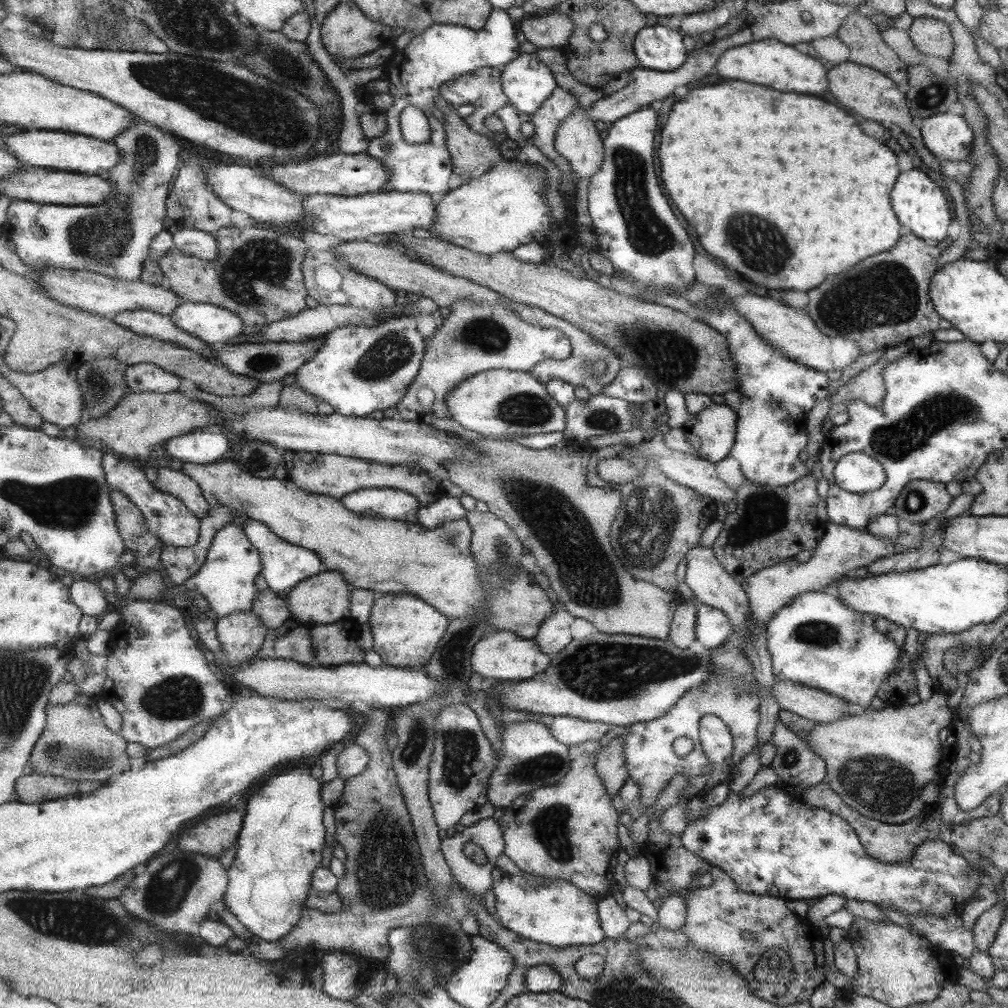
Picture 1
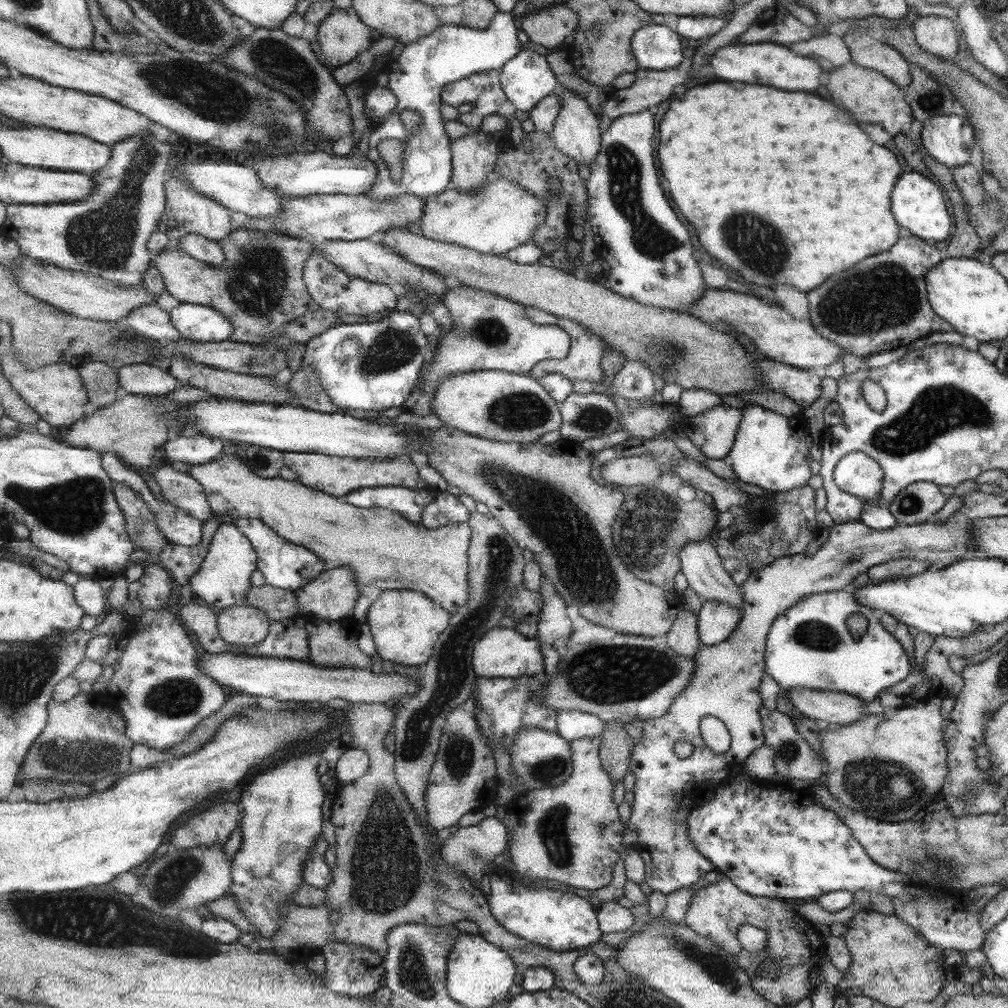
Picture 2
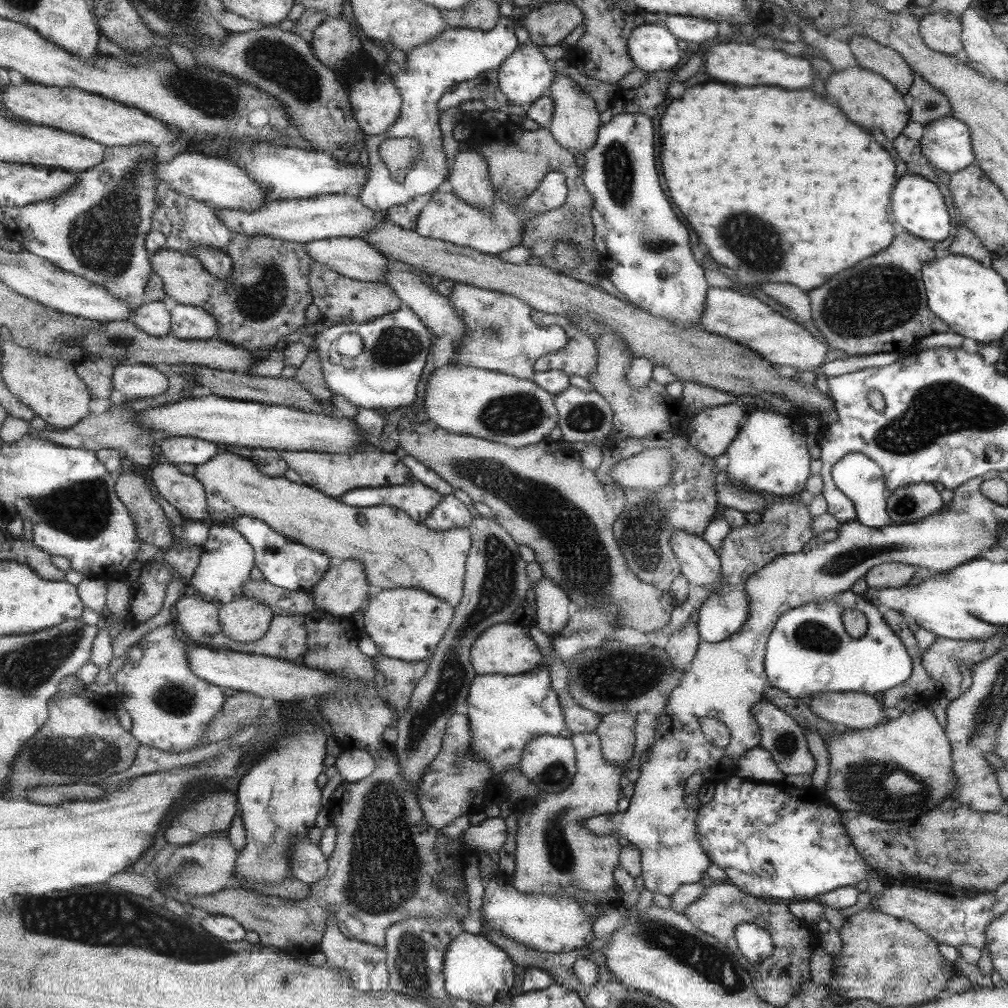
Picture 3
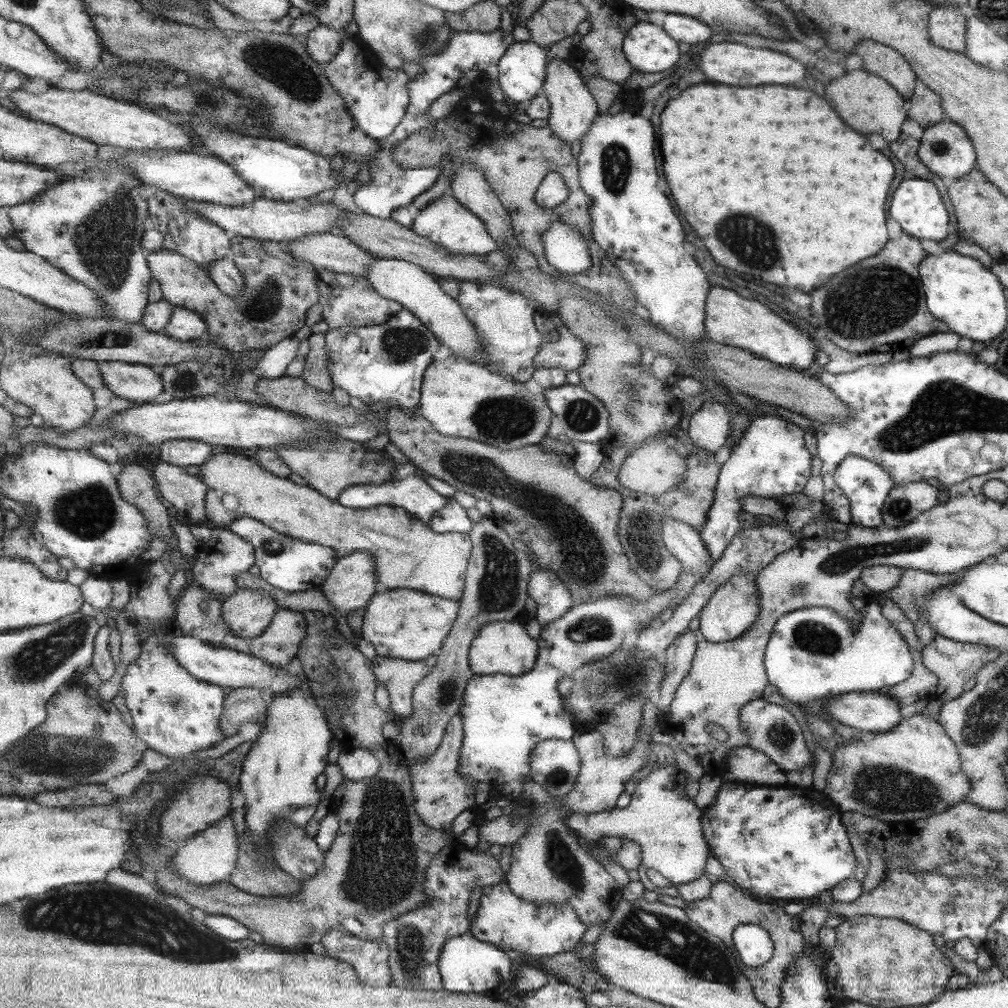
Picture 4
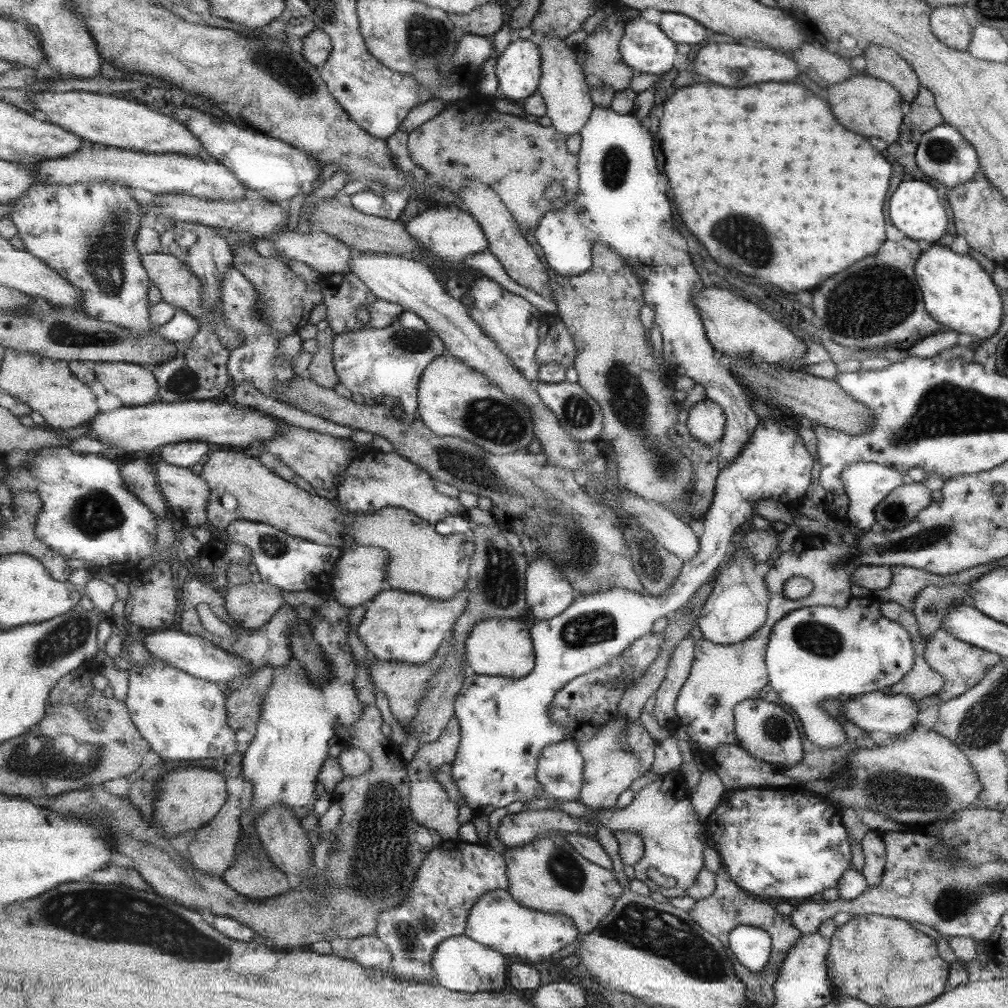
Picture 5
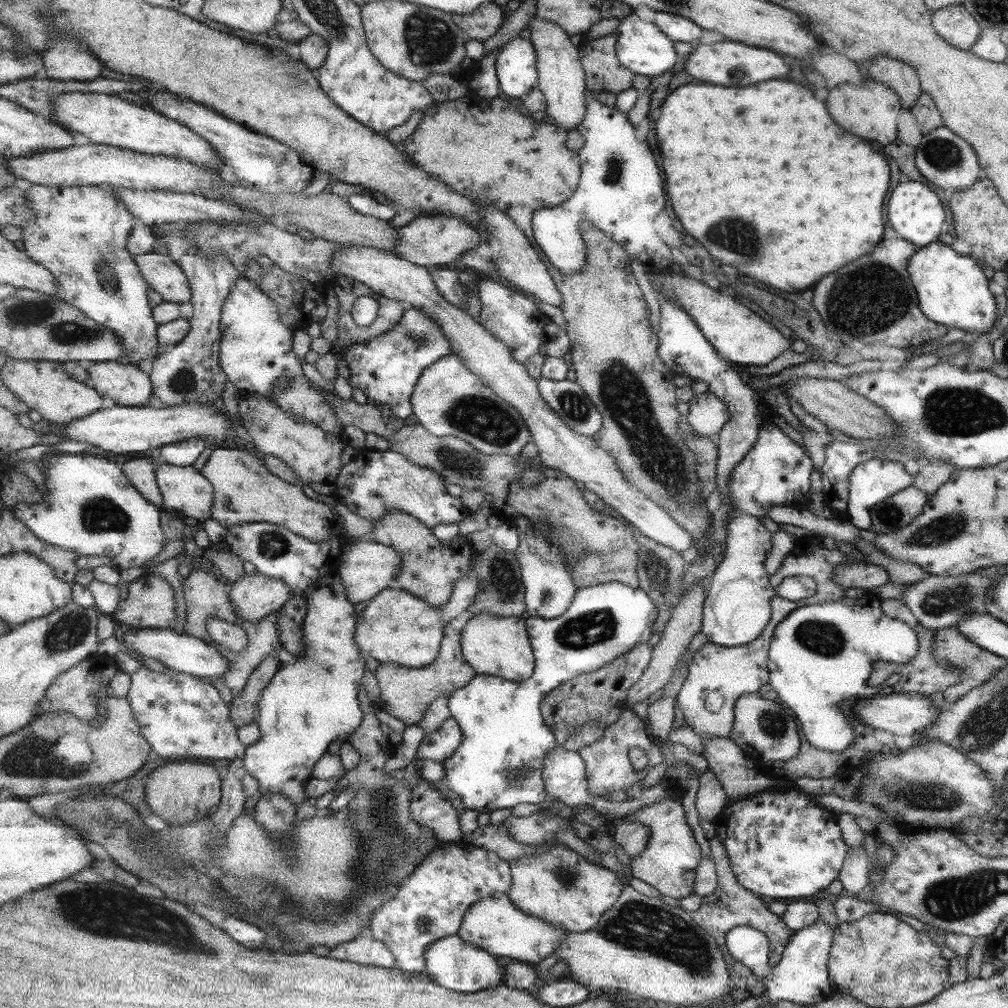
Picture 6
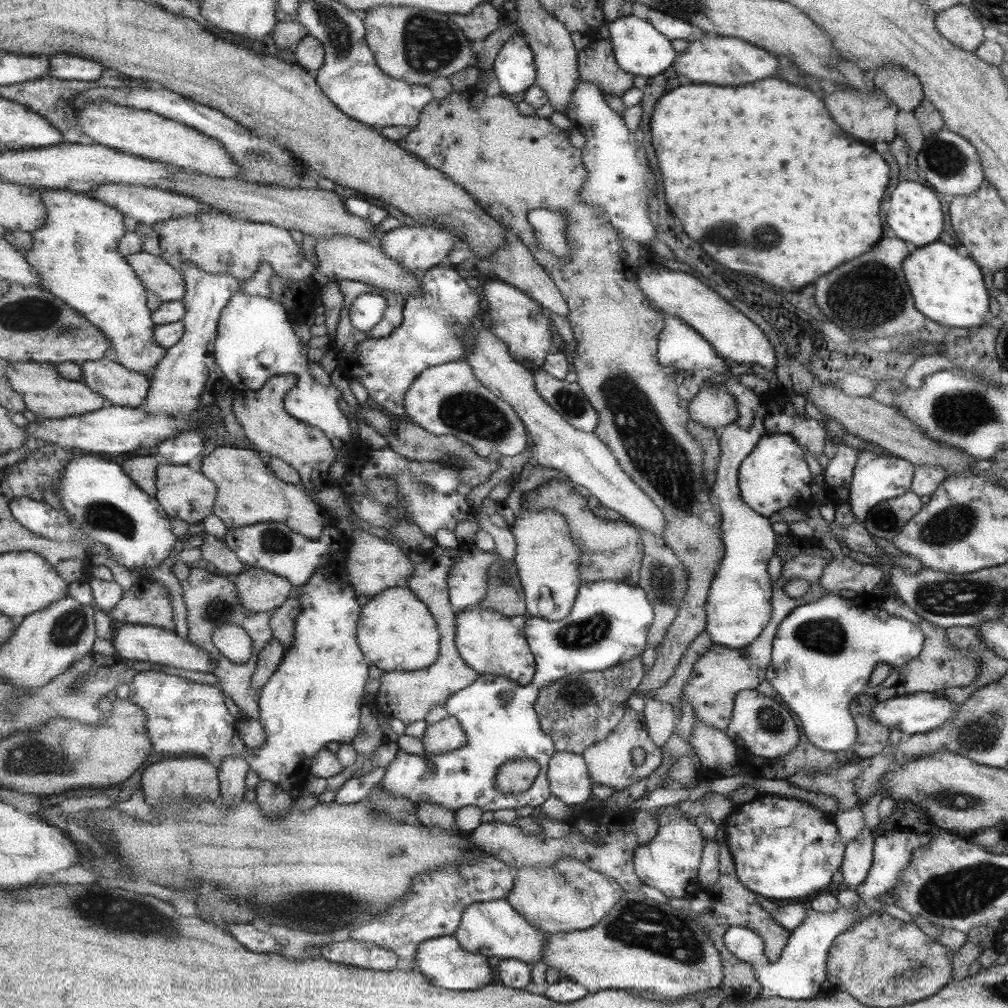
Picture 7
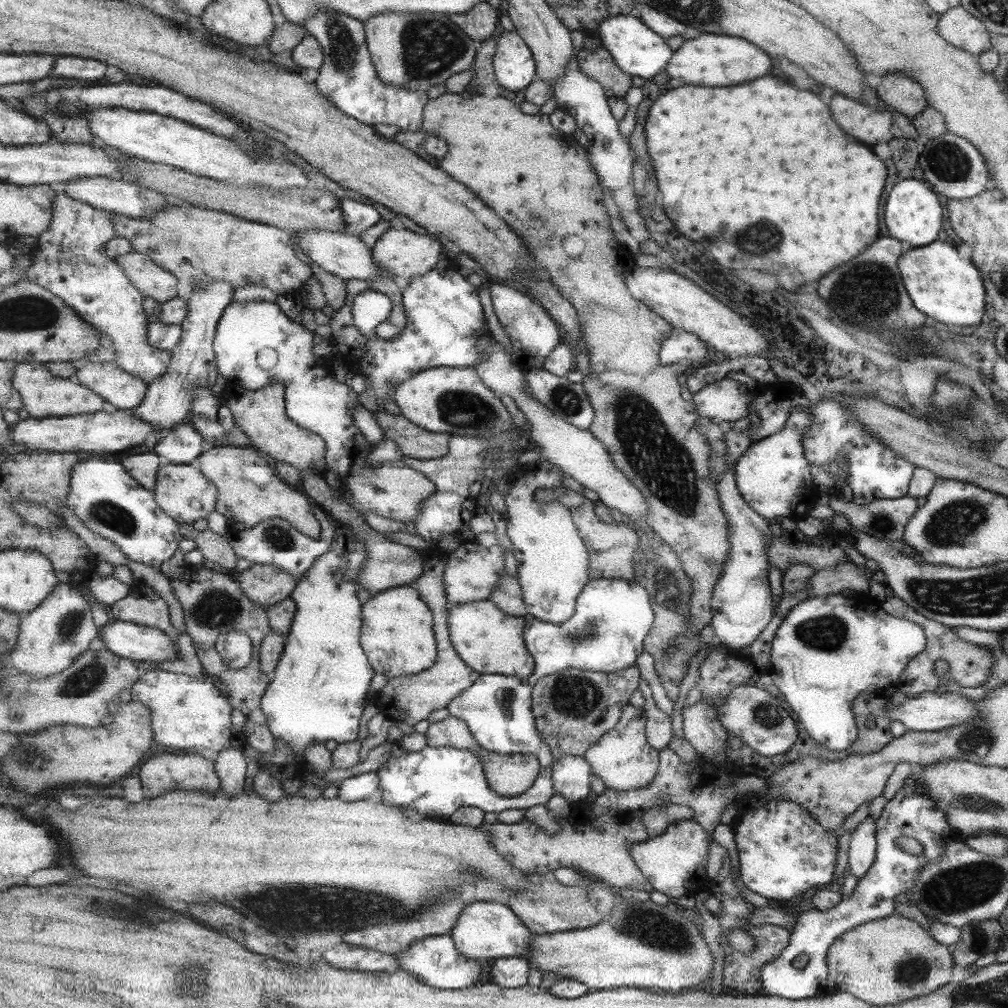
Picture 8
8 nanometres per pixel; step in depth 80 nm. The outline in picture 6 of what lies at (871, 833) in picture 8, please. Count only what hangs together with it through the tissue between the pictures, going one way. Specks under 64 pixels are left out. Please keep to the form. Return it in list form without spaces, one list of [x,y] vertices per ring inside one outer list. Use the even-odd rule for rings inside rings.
[[[849,847],[842,868],[836,878],[841,882],[843,893],[860,896],[868,886],[868,854],[866,848]]]

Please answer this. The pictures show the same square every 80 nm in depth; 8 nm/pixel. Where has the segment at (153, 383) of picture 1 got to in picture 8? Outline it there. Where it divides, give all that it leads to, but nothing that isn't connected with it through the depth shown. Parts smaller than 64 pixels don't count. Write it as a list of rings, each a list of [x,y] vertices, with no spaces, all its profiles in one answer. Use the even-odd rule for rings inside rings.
[[[115,363],[80,364],[74,379],[120,410],[141,406],[148,391],[148,385],[143,380],[125,372]]]

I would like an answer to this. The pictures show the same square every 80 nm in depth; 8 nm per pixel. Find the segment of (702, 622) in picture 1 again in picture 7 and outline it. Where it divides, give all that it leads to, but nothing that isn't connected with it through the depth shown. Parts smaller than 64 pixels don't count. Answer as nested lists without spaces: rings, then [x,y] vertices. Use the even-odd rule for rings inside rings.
[[[664,315],[665,327],[658,336],[658,361],[662,366],[675,368],[679,372],[688,374],[694,370],[712,370],[714,376],[725,374],[729,363],[723,360],[714,351],[714,347],[698,332],[695,332],[686,321],[679,320],[678,316]],[[732,376],[719,385],[723,385],[736,400],[738,418],[727,424],[718,436],[720,457],[714,483],[709,487],[718,500],[725,555],[718,562],[706,599],[706,632],[714,644],[738,649],[754,643],[762,635],[763,628],[770,623],[773,584],[766,569],[776,550],[777,534],[771,529],[770,520],[755,512],[738,491],[739,465],[765,432],[766,409],[751,389],[739,383],[737,376]]]

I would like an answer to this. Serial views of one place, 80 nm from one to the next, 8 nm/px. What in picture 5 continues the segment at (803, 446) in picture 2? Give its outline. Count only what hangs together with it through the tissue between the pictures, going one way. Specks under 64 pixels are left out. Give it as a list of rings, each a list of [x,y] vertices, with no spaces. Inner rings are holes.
[[[761,420],[739,456],[724,465],[715,481],[713,502],[709,510],[701,516],[704,529],[698,538],[697,555],[684,562],[678,579],[664,594],[662,593],[659,597],[649,594],[633,596],[633,592],[625,588],[609,588],[607,592],[577,596],[575,603],[555,619],[535,619],[530,632],[531,637],[534,638],[536,667],[529,676],[511,679],[510,677],[485,676],[474,672],[467,674],[462,691],[455,702],[456,717],[460,720],[462,728],[462,741],[458,748],[458,755],[451,764],[451,777],[470,809],[487,814],[497,808],[511,806],[513,802],[532,805],[542,803],[545,792],[544,786],[538,779],[540,756],[548,746],[566,738],[566,730],[562,724],[555,724],[550,717],[551,702],[555,702],[557,693],[578,676],[613,662],[631,643],[650,634],[649,630],[652,629],[649,628],[649,624],[653,624],[657,617],[670,617],[679,607],[687,604],[694,597],[695,592],[707,583],[707,580],[718,571],[719,565],[723,564],[727,556],[731,554],[734,536],[739,526],[753,514],[756,500],[773,499],[785,503],[805,496],[809,486],[811,456],[803,448],[801,438],[793,434],[793,430],[787,430],[787,427],[789,423],[786,422],[779,424],[774,420]]]

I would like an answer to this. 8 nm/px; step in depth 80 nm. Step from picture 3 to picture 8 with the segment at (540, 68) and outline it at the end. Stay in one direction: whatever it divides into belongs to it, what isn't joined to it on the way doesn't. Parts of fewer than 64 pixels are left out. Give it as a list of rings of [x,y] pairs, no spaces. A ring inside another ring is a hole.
[[[505,31],[496,42],[493,66],[499,86],[510,92],[527,89],[536,73],[534,52],[526,40],[515,31]]]

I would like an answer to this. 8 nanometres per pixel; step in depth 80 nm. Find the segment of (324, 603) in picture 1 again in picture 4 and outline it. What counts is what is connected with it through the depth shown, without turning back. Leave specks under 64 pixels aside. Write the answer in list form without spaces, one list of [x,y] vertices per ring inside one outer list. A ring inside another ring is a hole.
[[[369,551],[340,558],[322,586],[329,604],[346,612],[367,608],[373,596],[381,592],[375,567],[375,558]]]

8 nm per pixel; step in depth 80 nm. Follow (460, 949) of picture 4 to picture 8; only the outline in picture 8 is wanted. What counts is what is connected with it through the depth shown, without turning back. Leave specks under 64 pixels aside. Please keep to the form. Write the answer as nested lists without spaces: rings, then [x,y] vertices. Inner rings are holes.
[[[445,933],[442,935],[431,935],[426,936],[425,938],[416,940],[407,950],[398,952],[398,960],[402,962],[402,967],[397,968],[403,968],[405,969],[409,974],[415,974],[423,983],[428,984],[429,986],[433,986],[435,988],[441,988],[443,990],[457,990],[462,988],[467,988],[473,985],[477,985],[477,980],[479,980],[479,976],[481,976],[481,960],[473,960],[472,958],[467,958],[466,956],[463,956],[463,953],[459,952],[459,949],[456,947],[454,938],[450,933]]]

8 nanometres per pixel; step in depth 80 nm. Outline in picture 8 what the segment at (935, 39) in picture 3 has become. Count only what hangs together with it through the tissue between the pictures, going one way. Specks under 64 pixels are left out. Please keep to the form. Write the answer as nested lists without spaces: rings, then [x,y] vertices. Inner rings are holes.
[[[957,5],[938,18],[937,31],[955,48],[963,49],[971,56],[979,55],[992,48],[989,30],[965,8]]]

